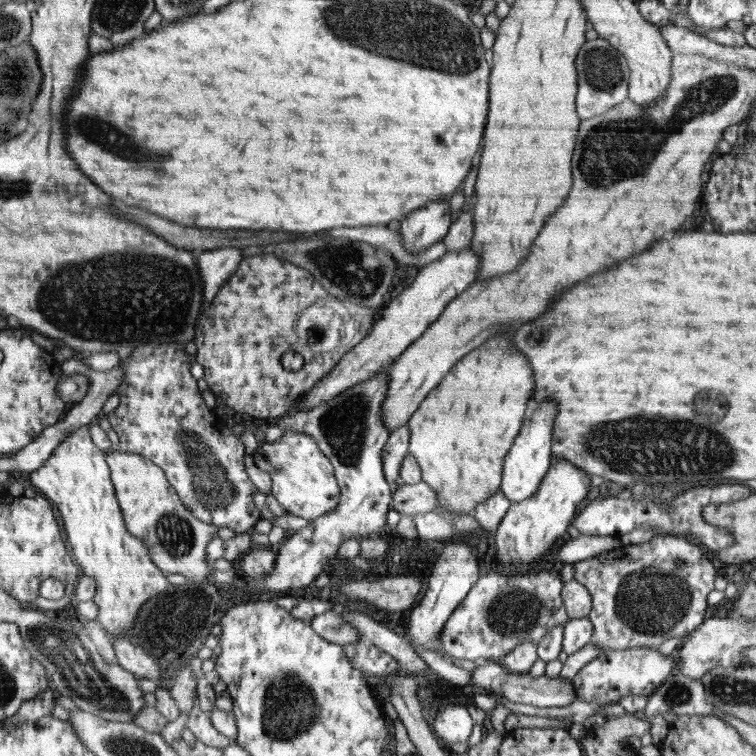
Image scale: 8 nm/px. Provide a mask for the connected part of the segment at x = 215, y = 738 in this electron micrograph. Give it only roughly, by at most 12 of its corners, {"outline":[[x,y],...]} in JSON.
{"outline":[[198,700],[186,727],[197,741],[224,749],[234,743],[218,732]]}

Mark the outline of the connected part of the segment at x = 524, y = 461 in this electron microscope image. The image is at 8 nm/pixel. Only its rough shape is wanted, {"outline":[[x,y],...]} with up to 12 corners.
{"outline":[[550,402],[530,406],[506,454],[502,492],[532,498],[550,468]]}

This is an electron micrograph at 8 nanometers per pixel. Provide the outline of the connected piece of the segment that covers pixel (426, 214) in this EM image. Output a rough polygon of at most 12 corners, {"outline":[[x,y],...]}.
{"outline":[[450,201],[430,202],[401,220],[404,247],[423,252],[453,225]]}

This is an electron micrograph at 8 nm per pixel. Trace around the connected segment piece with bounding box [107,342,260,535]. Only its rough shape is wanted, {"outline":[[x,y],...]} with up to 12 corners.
{"outline":[[184,346],[121,357],[120,452],[162,467],[194,517],[260,520],[244,442]]}

